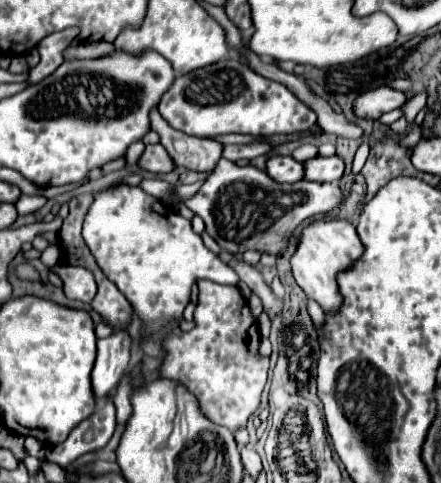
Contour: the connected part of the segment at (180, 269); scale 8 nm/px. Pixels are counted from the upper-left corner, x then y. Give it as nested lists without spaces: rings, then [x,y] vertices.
[[[118,184],[108,190],[96,192],[94,202],[84,220],[82,238],[102,272],[118,286],[118,290],[132,304],[134,312],[144,324],[142,332],[146,334],[158,332],[168,324],[180,322],[182,312],[190,302],[190,288],[196,280],[218,280],[220,284],[238,284],[238,274],[204,246],[200,234],[192,230],[190,220],[182,218],[162,200],[144,194],[144,190],[138,186],[132,188],[128,184]]]

